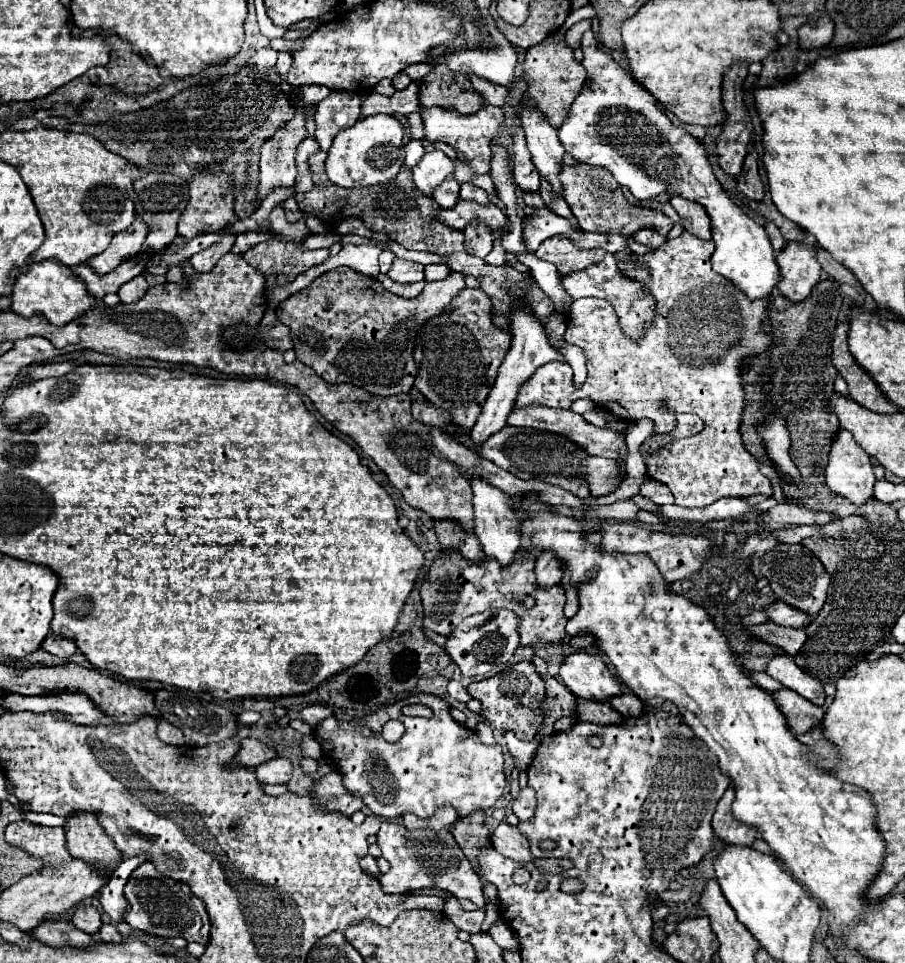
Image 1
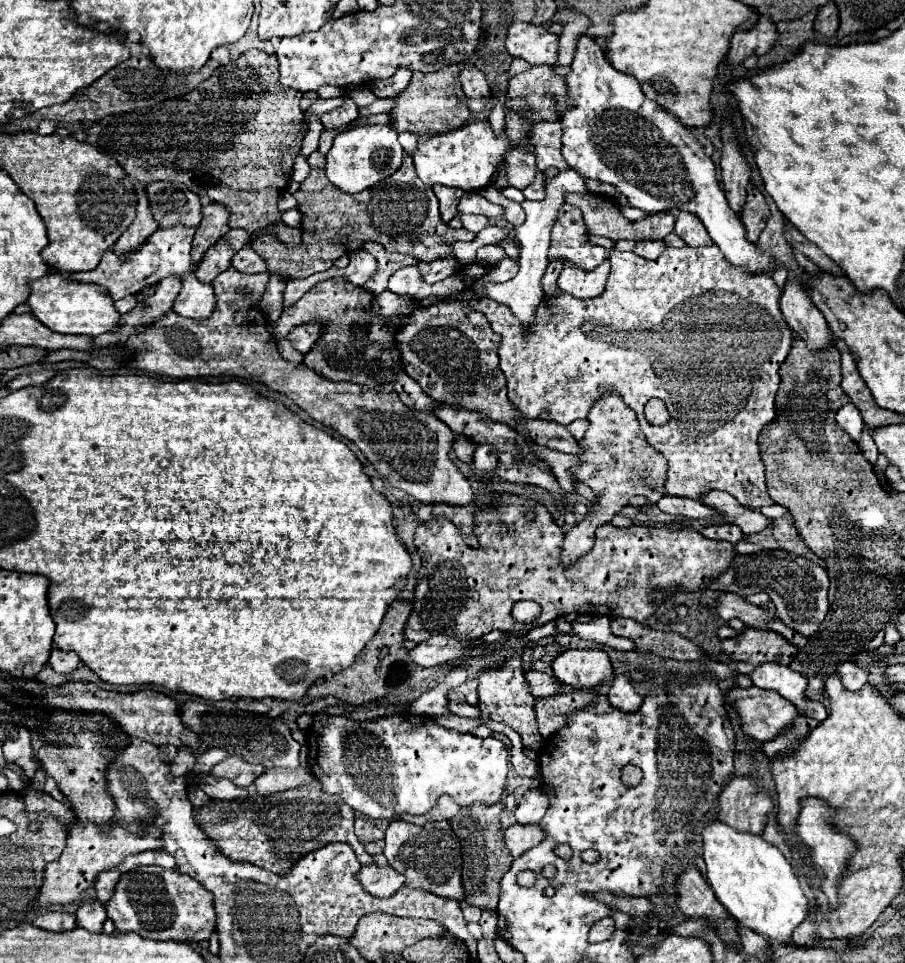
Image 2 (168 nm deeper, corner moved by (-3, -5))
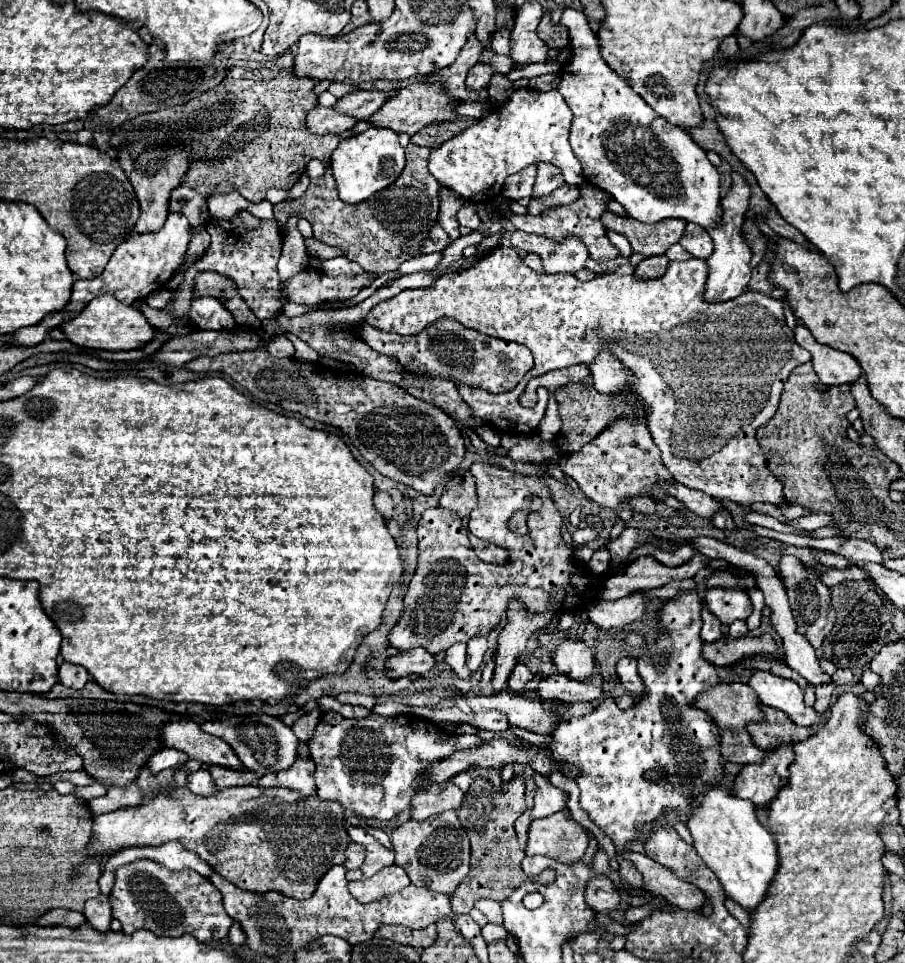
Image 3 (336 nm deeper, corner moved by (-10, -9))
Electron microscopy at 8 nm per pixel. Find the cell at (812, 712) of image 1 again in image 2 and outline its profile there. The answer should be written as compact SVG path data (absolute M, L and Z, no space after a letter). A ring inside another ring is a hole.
M733 686L727 696L731 700L731 706L737 710L741 730L745 736L757 742L773 740L783 728L789 726L789 722L799 716L795 706L781 698L777 692L767 692L757 686Z

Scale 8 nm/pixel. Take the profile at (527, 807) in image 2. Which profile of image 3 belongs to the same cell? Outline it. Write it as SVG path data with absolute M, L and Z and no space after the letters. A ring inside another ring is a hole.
M538 776L536 786L538 786L538 790L534 794L534 806L530 812L532 818L546 818L550 814L560 812L566 806L566 792L548 784L548 778Z

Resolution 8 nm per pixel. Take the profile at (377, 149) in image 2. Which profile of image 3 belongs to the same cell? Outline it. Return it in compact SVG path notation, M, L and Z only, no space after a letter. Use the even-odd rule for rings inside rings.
M370 126L368 130L342 140L342 144L332 152L330 166L336 178L340 200L348 204L358 204L370 198L374 192L392 184L400 176L400 172L404 170L404 148L400 146L396 132Z

